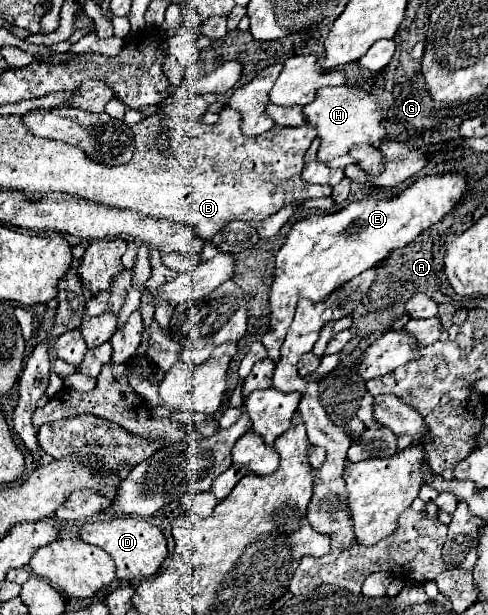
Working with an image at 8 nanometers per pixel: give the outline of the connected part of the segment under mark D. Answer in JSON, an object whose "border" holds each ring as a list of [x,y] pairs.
{"border":[[[116,517],[116,519],[84,523],[80,529],[80,539],[84,543],[102,547],[116,563],[116,577],[126,579],[126,581],[152,577],[168,555],[164,533],[156,525],[152,525],[140,517]]]}

